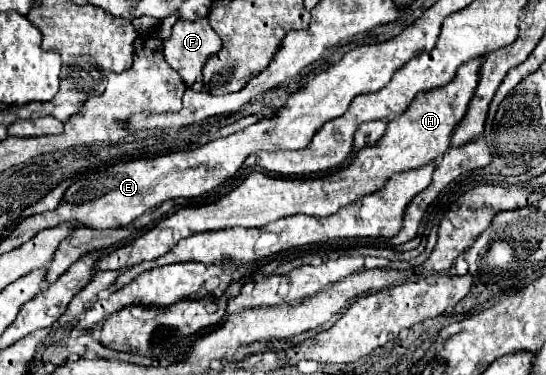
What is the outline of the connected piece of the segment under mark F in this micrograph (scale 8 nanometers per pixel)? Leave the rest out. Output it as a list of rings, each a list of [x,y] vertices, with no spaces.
[[[178,20],[170,40],[164,42],[166,62],[180,74],[186,88],[202,78],[202,68],[210,56],[222,48],[222,40],[210,28],[208,20]]]

